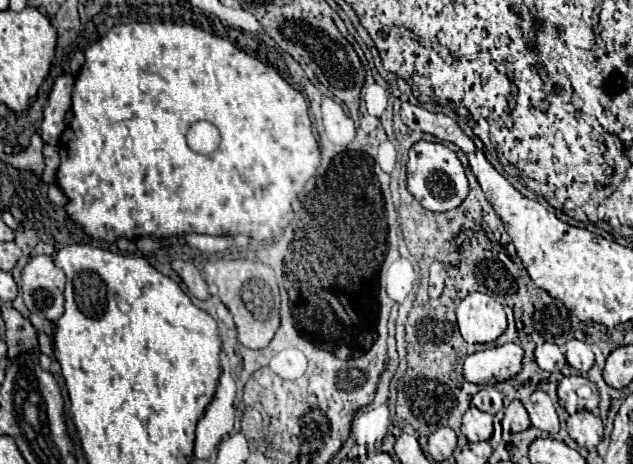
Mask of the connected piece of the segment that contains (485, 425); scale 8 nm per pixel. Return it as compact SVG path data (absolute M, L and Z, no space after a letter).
M470 406L462 418L462 434L468 442L490 440L492 436L492 416L480 412L476 406Z

